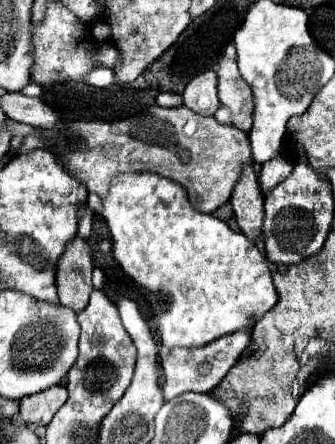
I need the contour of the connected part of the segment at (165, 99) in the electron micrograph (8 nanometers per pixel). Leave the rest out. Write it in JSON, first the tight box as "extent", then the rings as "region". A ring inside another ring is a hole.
{"extent":[156,92,183,108],"region":[[[162,92],[158,94],[156,104],[162,107],[175,108],[175,106],[183,106],[183,98],[179,94]]]}

